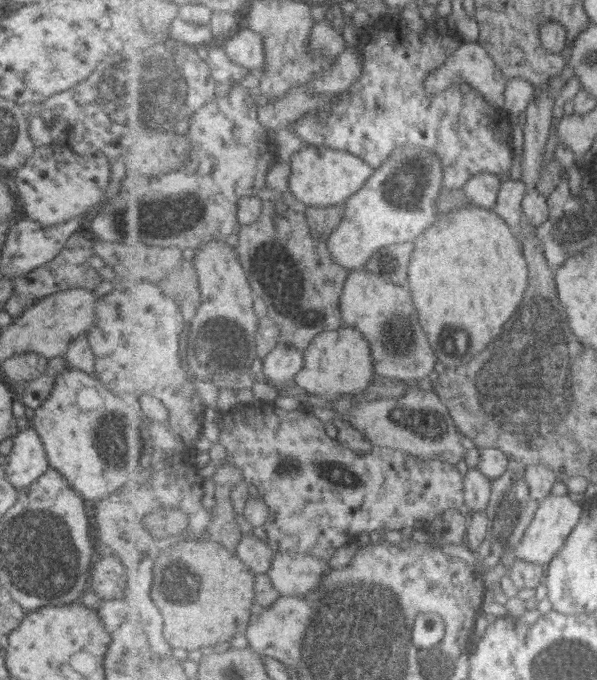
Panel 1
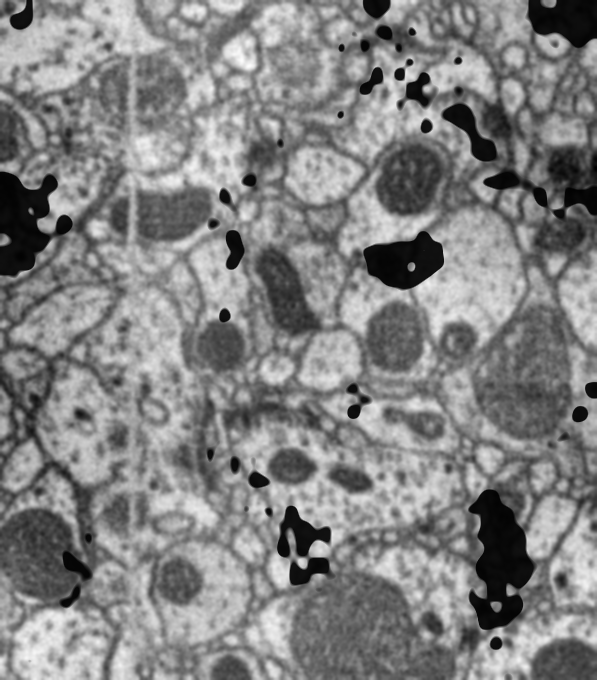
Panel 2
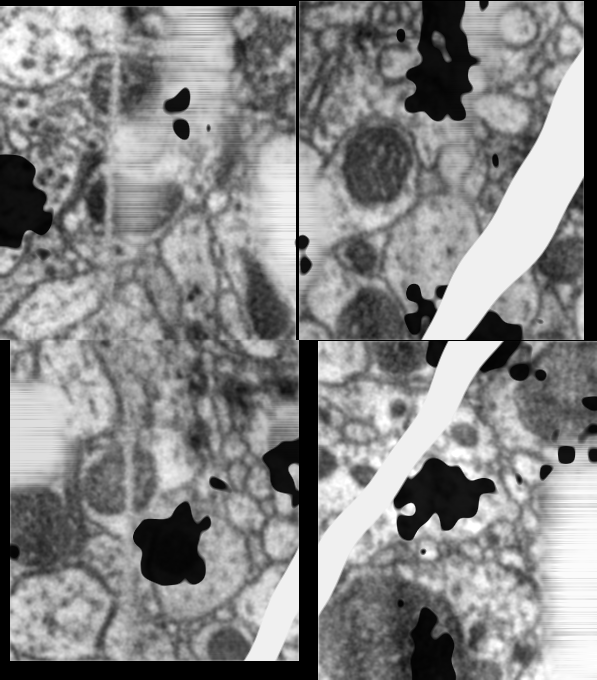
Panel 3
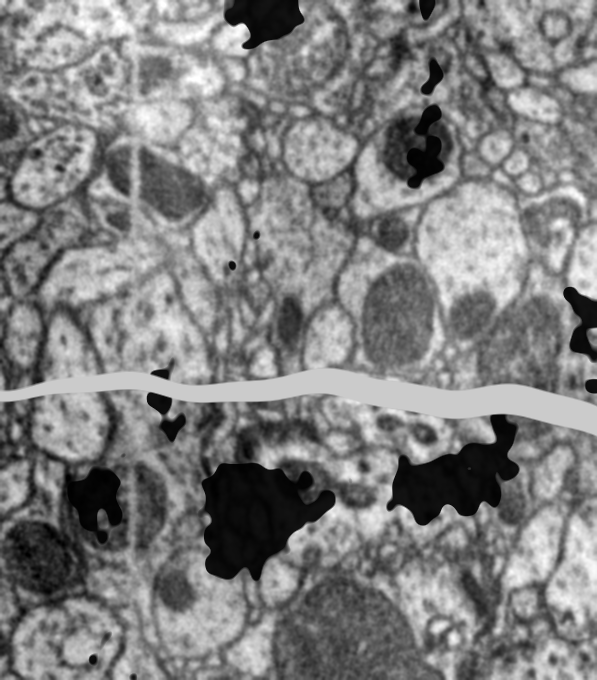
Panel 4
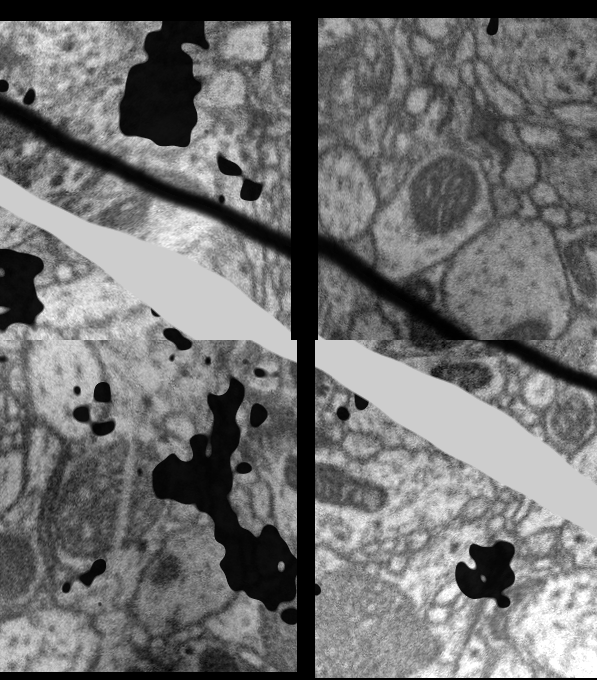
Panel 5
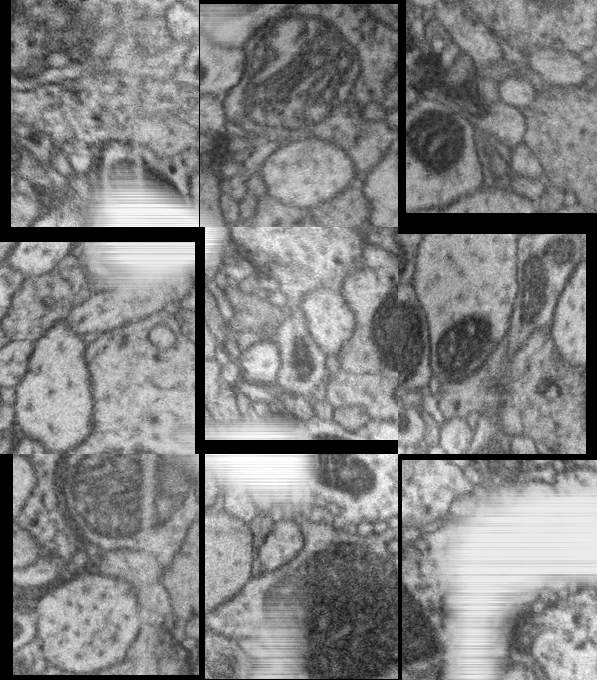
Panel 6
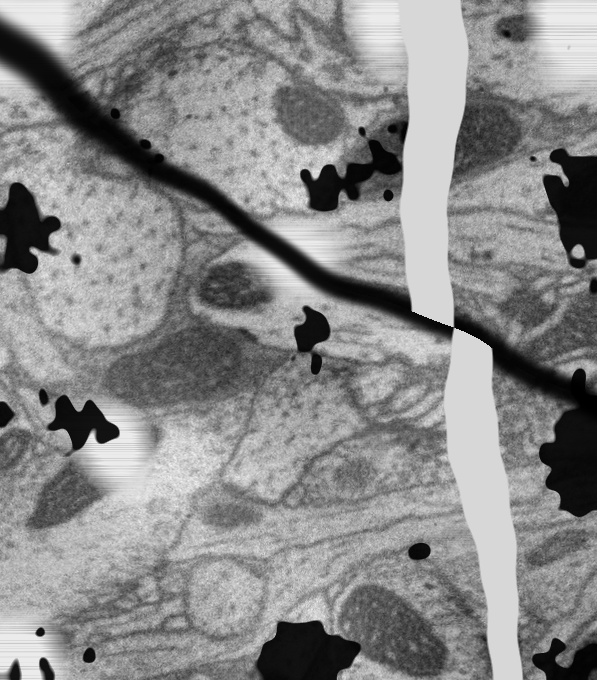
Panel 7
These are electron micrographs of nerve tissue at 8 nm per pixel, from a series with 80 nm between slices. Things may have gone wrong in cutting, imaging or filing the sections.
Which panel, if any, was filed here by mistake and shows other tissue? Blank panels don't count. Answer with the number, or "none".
7

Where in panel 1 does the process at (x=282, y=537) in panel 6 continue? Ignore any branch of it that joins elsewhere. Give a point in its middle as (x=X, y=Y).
(x=294, y=574)

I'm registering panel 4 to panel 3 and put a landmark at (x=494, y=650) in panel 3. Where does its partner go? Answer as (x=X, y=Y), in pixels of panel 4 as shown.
(x=442, y=660)

